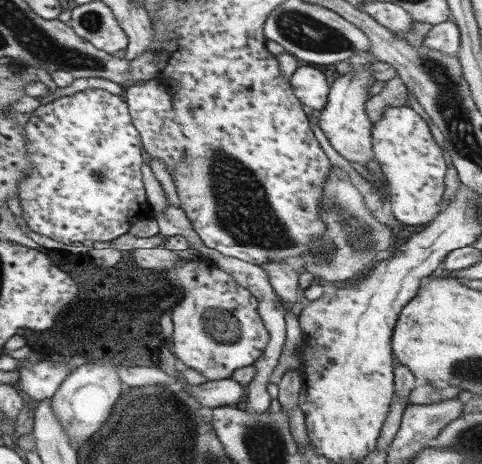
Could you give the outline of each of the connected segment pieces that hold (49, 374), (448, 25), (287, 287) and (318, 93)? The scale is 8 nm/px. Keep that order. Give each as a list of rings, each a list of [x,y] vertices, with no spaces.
[[[42,360],[38,362],[26,361],[17,366],[15,371],[19,374],[19,390],[25,392],[33,399],[50,399],[68,376],[70,368],[66,370],[62,364]]]
[[[452,18],[434,24],[426,34],[423,45],[444,54],[459,56],[459,51],[462,50],[462,33],[459,31],[459,25]]]
[[[285,261],[268,262],[261,267],[266,271],[276,297],[285,300],[291,306],[296,303],[306,303],[304,290],[299,284],[299,274],[290,264]]]
[[[311,64],[296,69],[292,75],[292,88],[295,88],[296,96],[314,110],[321,111],[330,98],[331,86],[328,86],[326,76]]]

